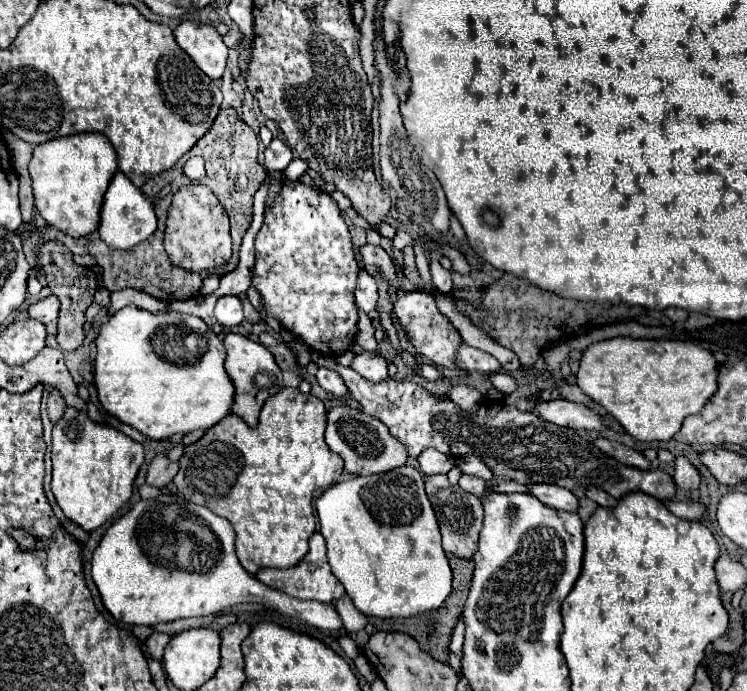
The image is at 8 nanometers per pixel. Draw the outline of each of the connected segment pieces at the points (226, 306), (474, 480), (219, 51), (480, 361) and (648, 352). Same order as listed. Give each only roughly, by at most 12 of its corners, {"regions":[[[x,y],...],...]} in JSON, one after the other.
{"regions":[[[223,296],[215,316],[225,328],[241,324],[241,300]],[[463,474],[459,486],[481,498],[487,482],[477,476]],[[185,20],[177,44],[211,80],[229,48],[213,26]],[[459,344],[455,366],[461,370],[499,372],[491,354]],[[681,339],[601,340],[577,386],[637,440],[665,442],[717,390]]]}

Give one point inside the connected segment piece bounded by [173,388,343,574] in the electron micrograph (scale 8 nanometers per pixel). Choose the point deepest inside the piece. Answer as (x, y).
(262, 479)

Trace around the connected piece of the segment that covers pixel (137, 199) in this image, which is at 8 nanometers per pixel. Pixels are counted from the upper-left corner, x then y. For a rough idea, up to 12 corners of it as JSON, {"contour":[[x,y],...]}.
{"contour":[[117,172],[99,236],[129,250],[157,228],[149,198]]}

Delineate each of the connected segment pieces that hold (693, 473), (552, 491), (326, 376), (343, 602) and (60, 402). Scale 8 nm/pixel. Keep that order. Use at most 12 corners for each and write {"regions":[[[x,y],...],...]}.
{"regions":[[[685,456],[675,458],[673,480],[681,490],[697,490],[697,468]],[[533,484],[535,498],[555,510],[579,510],[577,496],[567,488]],[[317,370],[317,382],[333,396],[345,396],[347,388],[337,372]],[[347,594],[335,608],[349,634],[367,626],[367,616],[353,606]],[[53,388],[47,400],[51,422],[63,418],[65,400],[61,392]]]}

